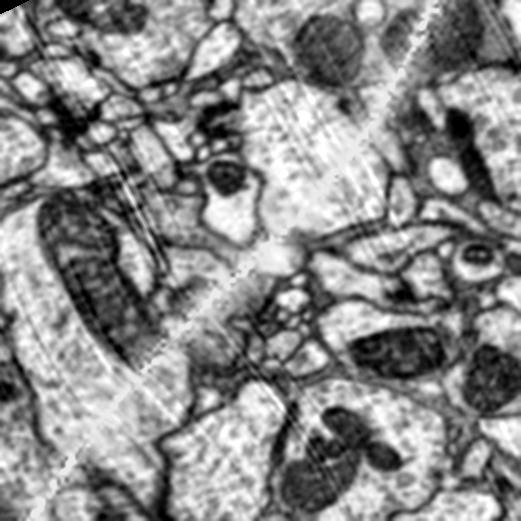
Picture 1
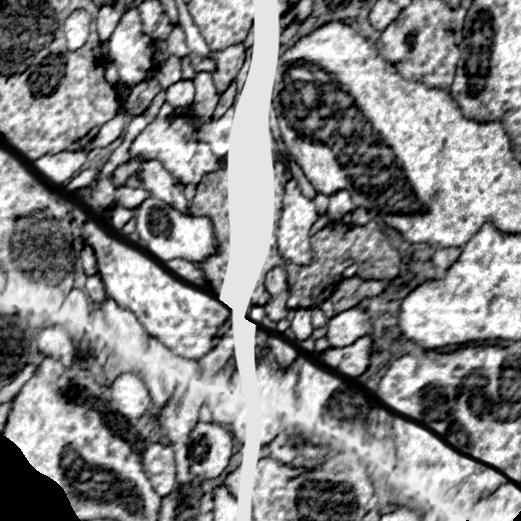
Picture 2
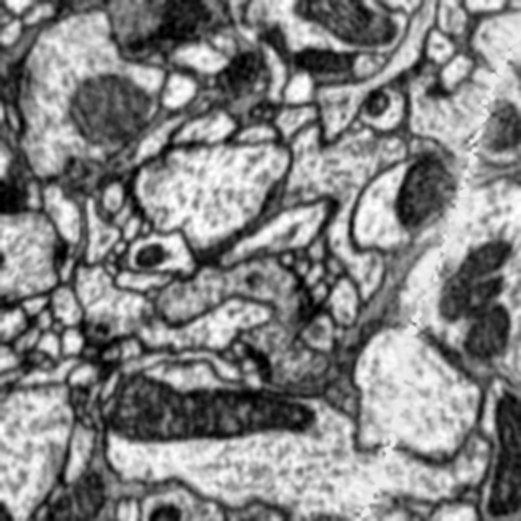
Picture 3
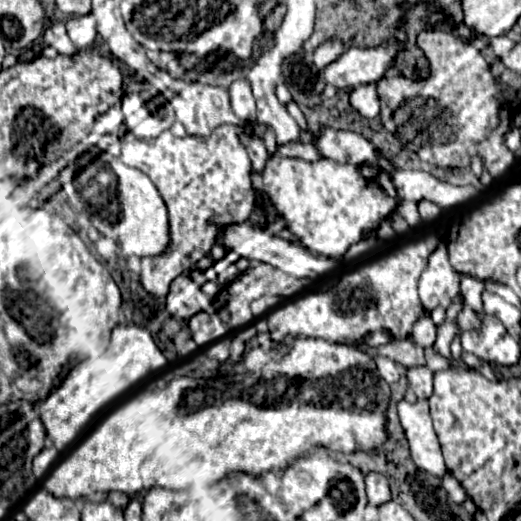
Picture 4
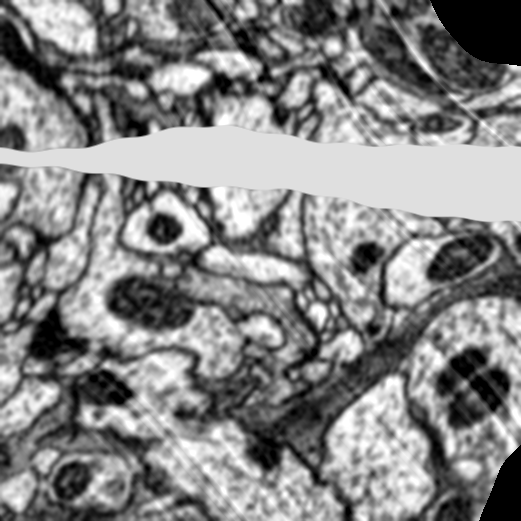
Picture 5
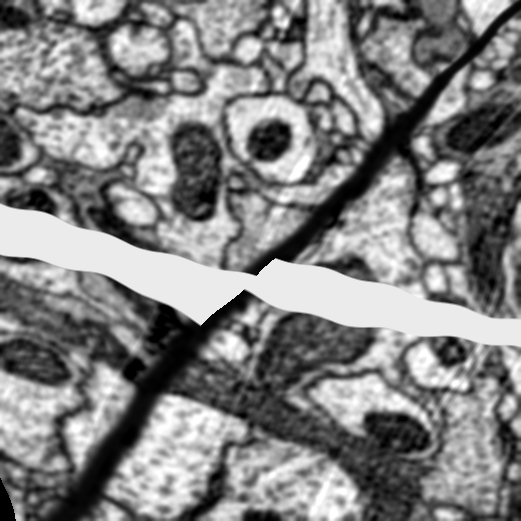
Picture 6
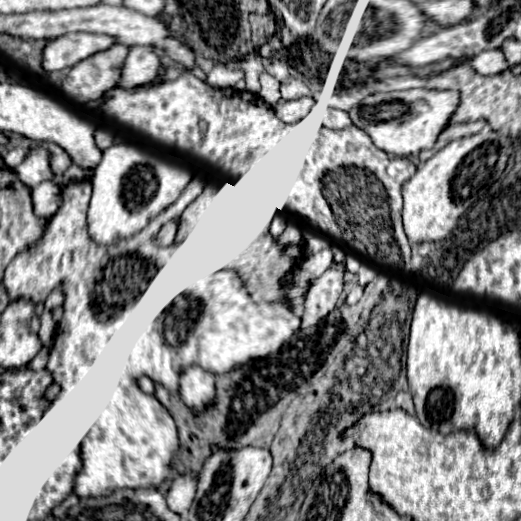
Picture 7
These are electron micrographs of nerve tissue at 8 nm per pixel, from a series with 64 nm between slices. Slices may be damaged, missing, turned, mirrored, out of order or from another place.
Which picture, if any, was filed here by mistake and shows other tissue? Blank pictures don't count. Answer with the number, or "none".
none

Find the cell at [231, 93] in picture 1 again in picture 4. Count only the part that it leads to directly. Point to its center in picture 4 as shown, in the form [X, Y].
[408, 211]

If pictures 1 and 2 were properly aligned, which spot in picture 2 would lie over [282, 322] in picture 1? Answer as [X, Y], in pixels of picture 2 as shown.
[325, 321]

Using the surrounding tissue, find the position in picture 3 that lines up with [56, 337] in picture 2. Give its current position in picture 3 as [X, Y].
[210, 66]

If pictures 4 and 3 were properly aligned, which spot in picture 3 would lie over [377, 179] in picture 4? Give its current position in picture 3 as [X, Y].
[161, 171]

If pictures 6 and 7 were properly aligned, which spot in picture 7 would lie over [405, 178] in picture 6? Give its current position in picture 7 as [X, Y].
[242, 106]

